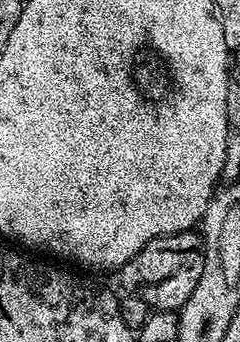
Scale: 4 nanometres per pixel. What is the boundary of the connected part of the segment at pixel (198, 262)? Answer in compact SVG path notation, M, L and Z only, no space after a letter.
M183 230L181 234L171 234L165 238L156 238L142 252L138 252L128 263L120 267L118 277L127 293L146 300L153 311L179 311L190 300L190 292L202 280L204 267L204 239L192 230Z

